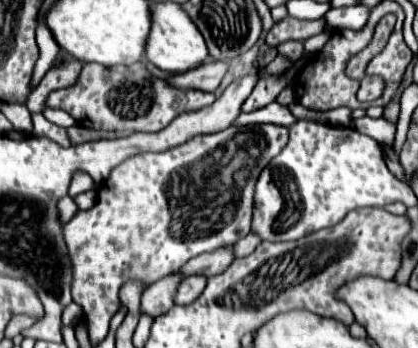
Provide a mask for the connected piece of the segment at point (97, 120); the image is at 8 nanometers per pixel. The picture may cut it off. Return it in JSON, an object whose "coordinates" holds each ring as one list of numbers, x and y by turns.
{"coordinates":[[144,62,134,66,102,66,84,64,78,82,66,90,54,90,46,98,46,108,60,108,68,112,76,124,92,130,136,130,158,132,168,126,182,112,200,110,216,100,212,92,202,90,178,90,166,86,164,80,154,78]]}

